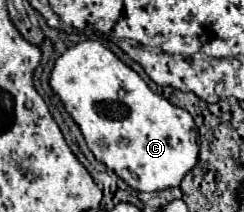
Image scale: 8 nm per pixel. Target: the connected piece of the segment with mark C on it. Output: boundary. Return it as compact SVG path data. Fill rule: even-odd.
M84 41L70 47L54 65L50 75L52 91L62 99L66 111L78 123L88 149L94 157L112 169L128 187L136 191L164 191L170 187L178 187L188 171L198 163L200 145L196 143L196 123L194 117L168 99L154 93L146 81L122 63L110 49L106 49L98 41Z

